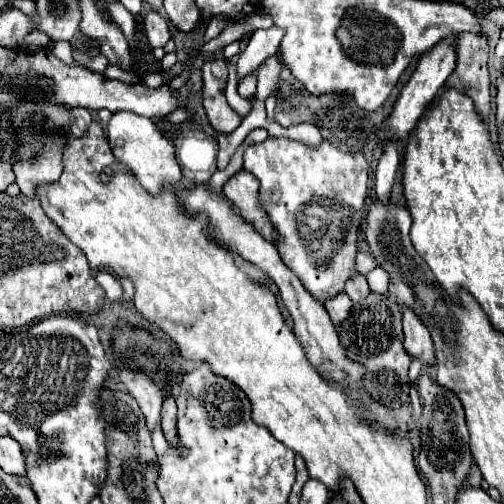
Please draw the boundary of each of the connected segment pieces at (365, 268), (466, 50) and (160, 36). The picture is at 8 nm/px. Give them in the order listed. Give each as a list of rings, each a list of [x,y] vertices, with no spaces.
[[[358,253],[356,267],[358,267],[358,273],[366,275],[366,273],[370,273],[370,271],[376,267],[376,261],[374,261],[374,257],[368,255],[368,253]]]
[[[460,33],[456,35],[456,69],[448,77],[444,89],[456,89],[466,93],[478,111],[478,115],[488,121],[490,115],[490,77],[488,77],[488,41],[476,33]]]
[[[148,11],[142,21],[144,21],[144,31],[146,31],[150,45],[152,47],[164,47],[170,39],[170,29],[168,29],[164,15],[160,15],[158,11]]]

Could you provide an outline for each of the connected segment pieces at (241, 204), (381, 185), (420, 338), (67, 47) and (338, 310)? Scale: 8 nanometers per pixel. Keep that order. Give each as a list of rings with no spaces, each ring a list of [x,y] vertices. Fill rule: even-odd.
[[[240,171],[228,179],[224,193],[240,209],[240,213],[246,215],[246,219],[250,219],[256,225],[256,229],[262,235],[266,235],[270,241],[276,241],[272,235],[272,227],[268,227],[268,219],[264,219],[264,211],[260,211],[260,203],[256,203],[258,195],[256,177],[248,175],[248,171]]]
[[[394,141],[388,143],[388,147],[384,147],[384,153],[378,161],[378,169],[376,169],[376,197],[380,199],[382,205],[388,205],[390,201],[390,191],[396,179],[396,171],[398,171],[398,163],[400,163],[400,153],[398,153],[398,145]]]
[[[402,307],[402,325],[404,325],[404,347],[412,357],[422,359],[422,363],[434,363],[434,347],[430,331],[424,327],[412,307]]]
[[[58,40],[58,41],[52,41],[50,44],[50,49],[56,57],[64,61],[68,65],[73,65],[73,66],[82,66],[86,69],[88,67],[86,65],[82,65],[82,63],[76,62],[72,57],[71,57],[71,45],[67,41],[63,40]]]
[[[340,295],[340,297],[330,299],[328,303],[324,303],[324,307],[328,309],[332,323],[342,325],[348,319],[350,311],[352,311],[352,299],[348,295]]]

